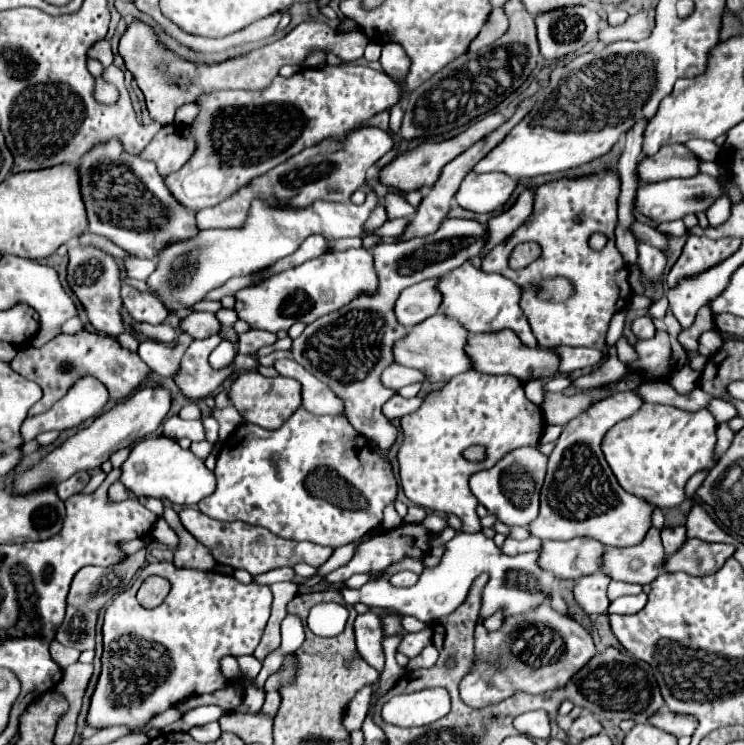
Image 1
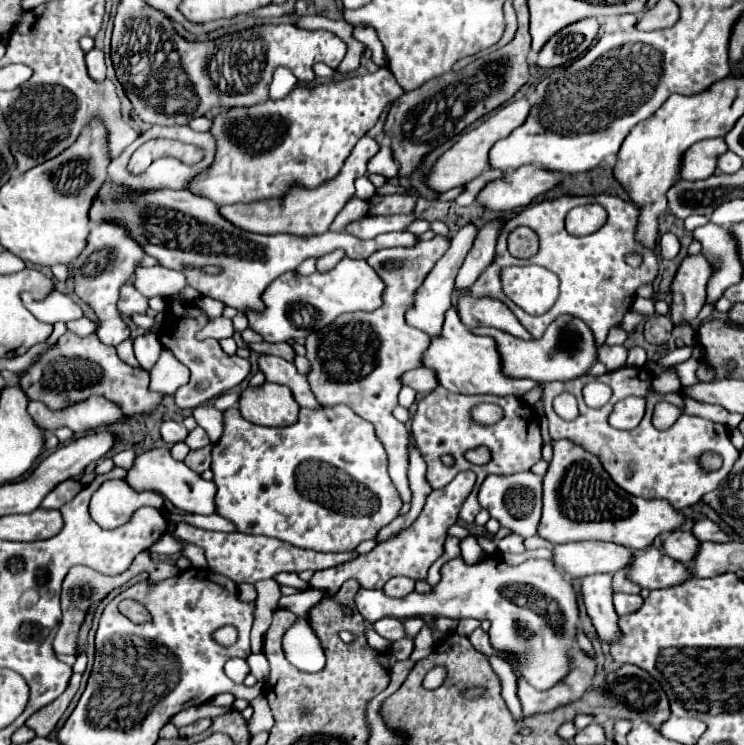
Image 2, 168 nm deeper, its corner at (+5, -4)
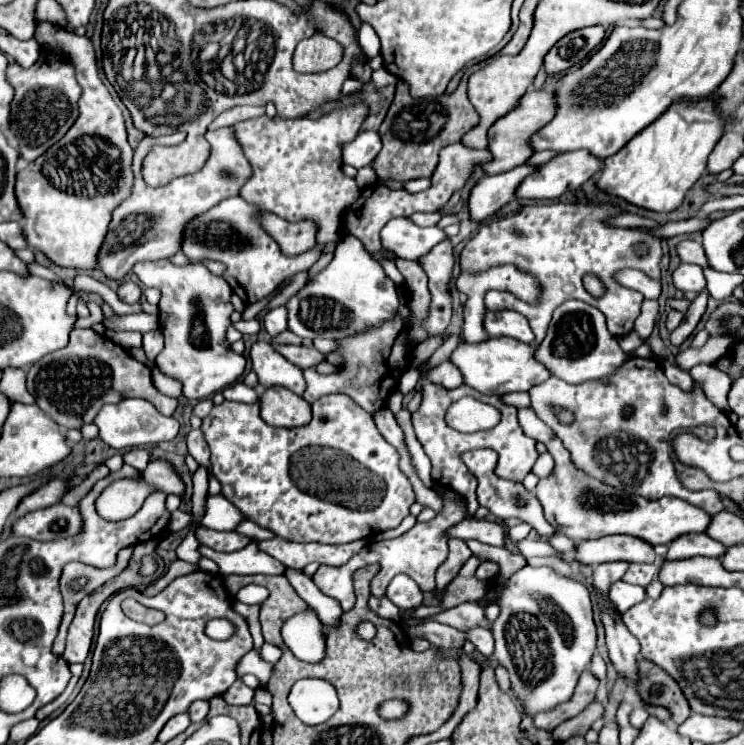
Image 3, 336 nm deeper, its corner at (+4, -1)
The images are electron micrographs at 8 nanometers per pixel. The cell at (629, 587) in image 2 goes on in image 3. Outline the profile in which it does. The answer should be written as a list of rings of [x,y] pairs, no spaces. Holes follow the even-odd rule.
[[[631,564],[629,570],[625,572],[623,580],[629,584],[637,584],[637,586],[647,586],[657,574],[657,566],[655,564]]]

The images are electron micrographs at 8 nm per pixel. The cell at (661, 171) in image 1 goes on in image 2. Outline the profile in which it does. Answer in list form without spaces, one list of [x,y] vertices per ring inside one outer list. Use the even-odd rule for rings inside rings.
[[[706,139],[696,145],[692,145],[684,155],[682,155],[682,169],[680,177],[688,181],[698,181],[706,179],[714,173],[716,169],[716,157],[728,151],[724,139]]]

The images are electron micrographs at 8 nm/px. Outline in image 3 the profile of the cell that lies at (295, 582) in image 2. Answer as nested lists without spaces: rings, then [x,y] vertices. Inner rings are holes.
[[[287,570],[285,576],[289,578],[291,586],[297,590],[297,594],[319,614],[319,620],[323,626],[339,626],[341,620],[341,606],[335,602],[335,598],[325,596],[309,576],[305,576],[301,570]]]

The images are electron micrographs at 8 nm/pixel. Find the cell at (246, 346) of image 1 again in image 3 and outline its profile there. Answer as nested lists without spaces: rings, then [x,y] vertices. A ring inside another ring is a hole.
[[[277,344],[277,350],[289,360],[293,362],[295,366],[299,368],[311,368],[311,366],[317,366],[319,362],[325,360],[325,354],[319,352],[317,348],[309,348],[309,346],[279,346]]]

